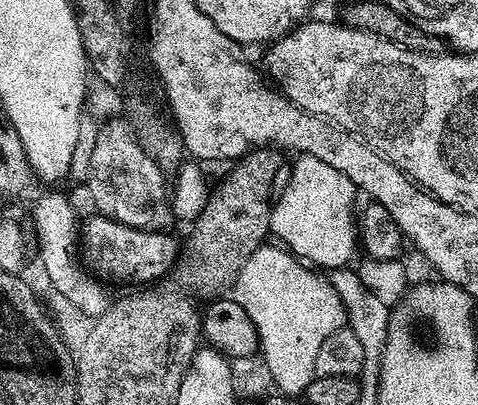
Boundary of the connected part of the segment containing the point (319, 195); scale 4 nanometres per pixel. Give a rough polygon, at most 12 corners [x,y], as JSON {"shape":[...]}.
{"shape":[[307,154],[270,234],[314,266],[353,263],[356,188]]}

